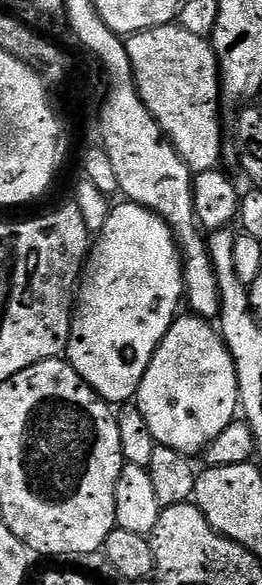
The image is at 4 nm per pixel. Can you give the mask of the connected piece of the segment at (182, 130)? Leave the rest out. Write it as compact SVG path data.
M177 23L131 35L126 41L138 94L191 173L217 169L222 158L221 70L213 45Z

